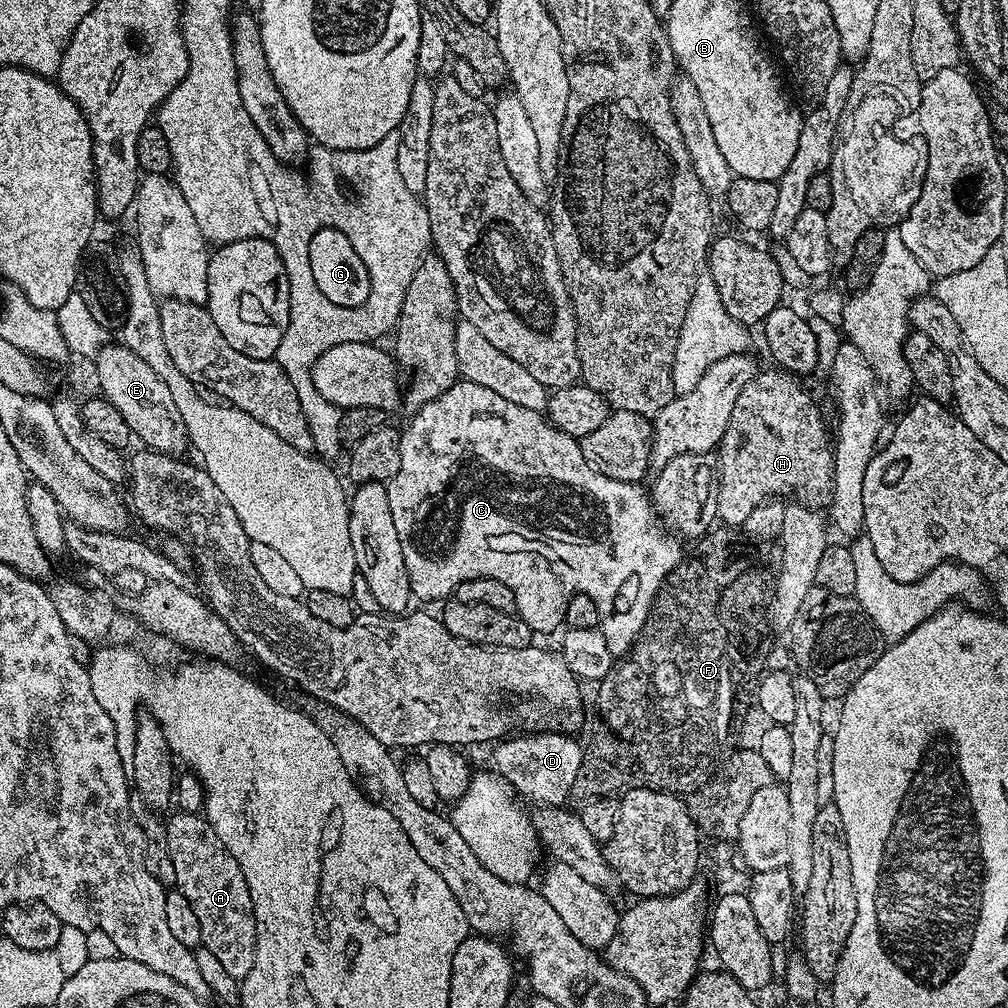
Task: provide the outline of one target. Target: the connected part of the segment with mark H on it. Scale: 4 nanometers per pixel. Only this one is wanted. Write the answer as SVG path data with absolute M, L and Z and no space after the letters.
M783 370L757 371L753 380L738 394L734 414L726 426L726 434L720 439L718 453L718 517L728 524L743 526L750 514L761 504L773 498L784 498L791 492L801 492L816 500L833 485L835 458L830 428L824 425L824 416L812 396L799 384L795 375Z

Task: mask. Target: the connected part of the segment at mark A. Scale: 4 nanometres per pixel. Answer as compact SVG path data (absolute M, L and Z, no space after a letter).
M194 812L173 813L164 829L170 862L174 862L175 887L194 906L194 914L198 914L201 945L215 954L230 975L243 982L254 966L256 919L242 866L222 846L222 838L214 834L214 826L210 826L207 818Z

